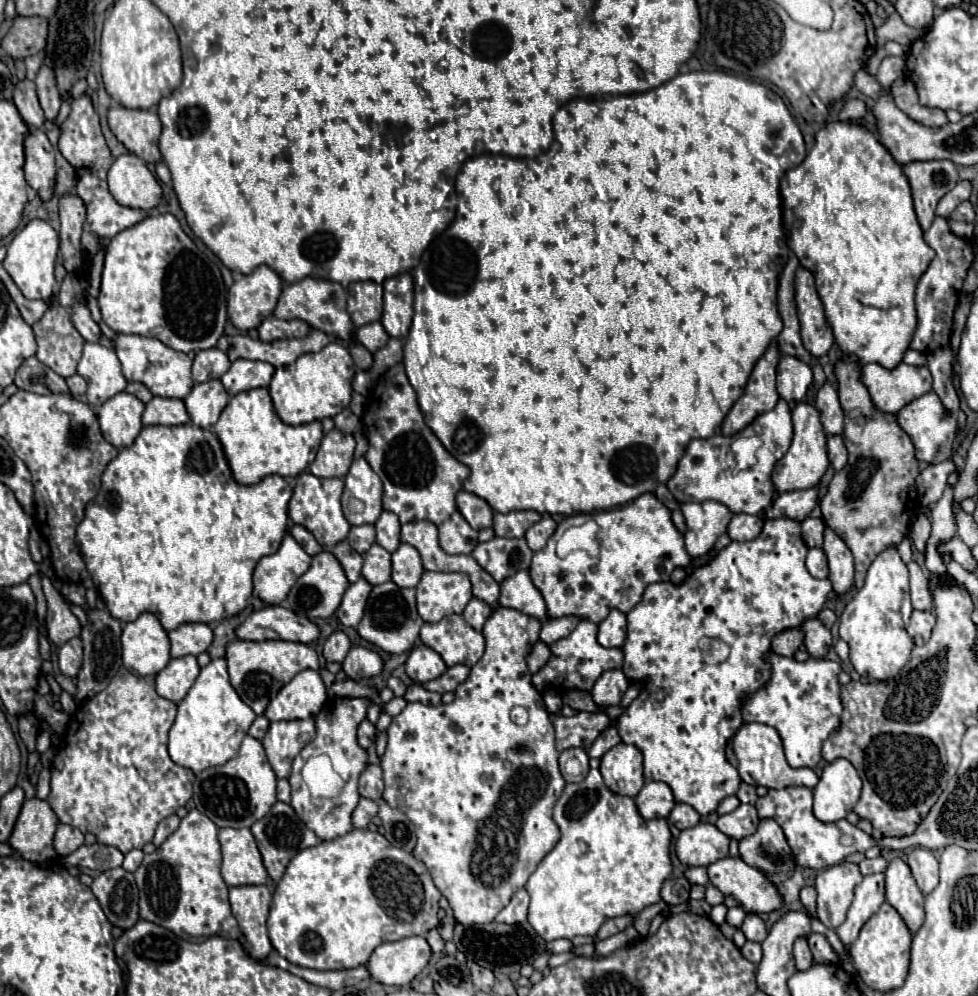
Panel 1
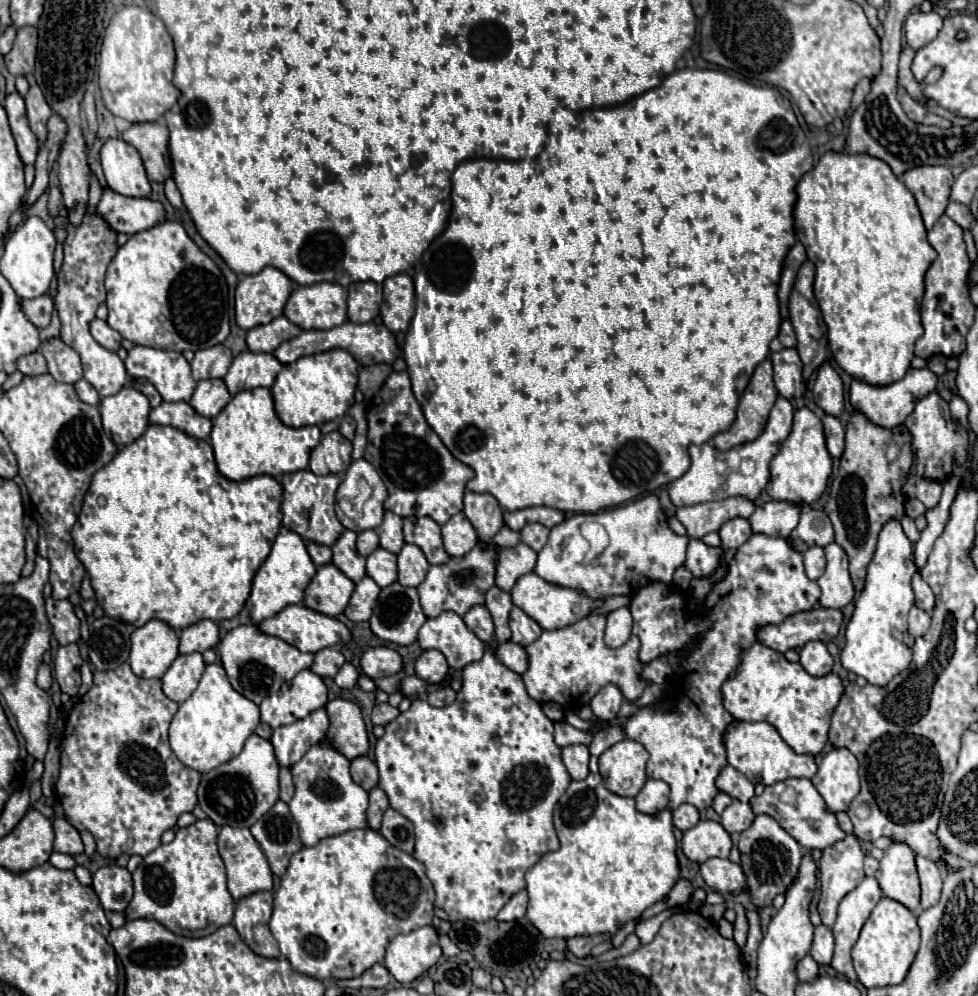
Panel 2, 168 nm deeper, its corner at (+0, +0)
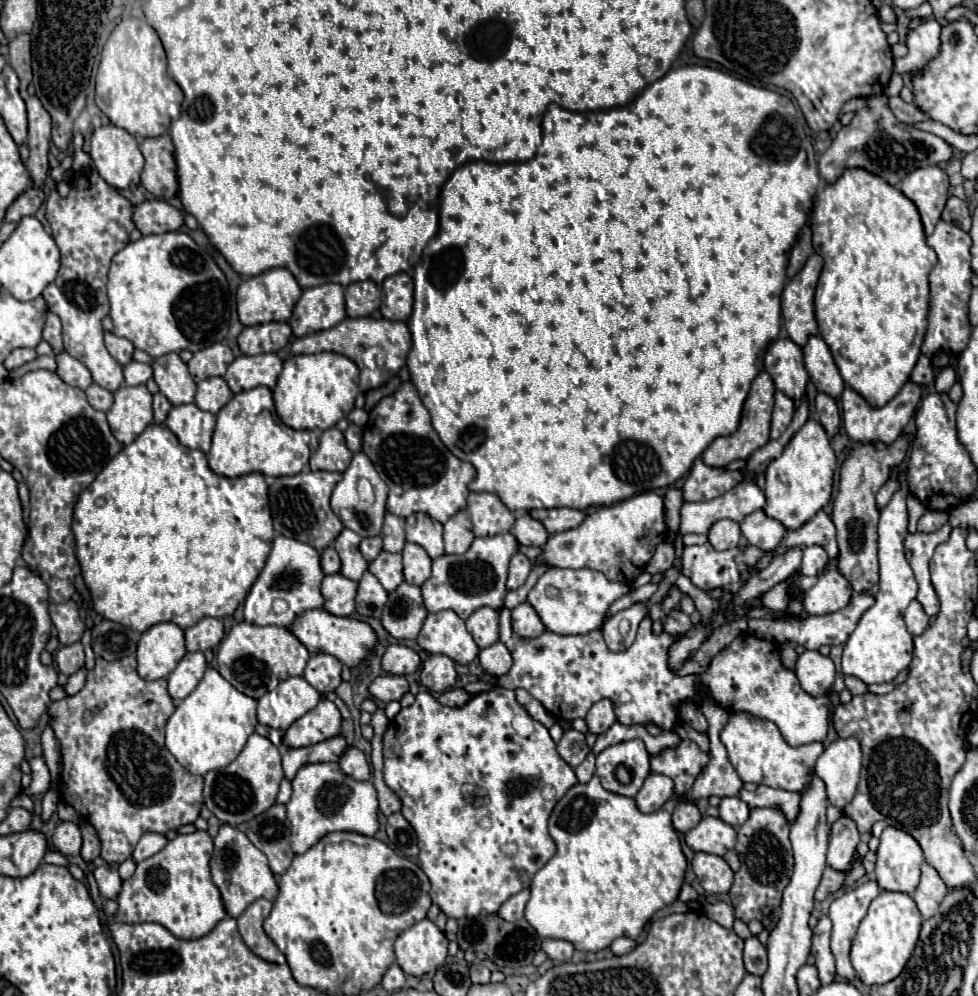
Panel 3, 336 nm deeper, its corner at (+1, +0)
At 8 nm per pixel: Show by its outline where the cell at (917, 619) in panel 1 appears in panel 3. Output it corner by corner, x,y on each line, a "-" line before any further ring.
913,600
909,604
909,608
905,610
905,624
907,624
907,630
913,636
923,634
925,628
929,626
929,616
923,612
923,608
921,608
921,604
917,600

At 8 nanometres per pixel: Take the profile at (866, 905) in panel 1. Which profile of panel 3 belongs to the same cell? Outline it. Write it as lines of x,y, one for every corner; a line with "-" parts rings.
863,880
855,888
847,890
843,896
835,898
829,908
829,918
833,922
831,932
831,952
837,962
837,974
841,978
853,980
857,976
849,960
849,948
859,928
859,922
865,918
867,908
873,898
877,898
879,886
875,880

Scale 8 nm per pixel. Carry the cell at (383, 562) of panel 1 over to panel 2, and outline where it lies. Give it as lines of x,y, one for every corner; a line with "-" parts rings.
384,548
374,550
374,554
370,554
366,562
366,574
374,578
374,582
378,582
380,588
390,586
398,578
396,556

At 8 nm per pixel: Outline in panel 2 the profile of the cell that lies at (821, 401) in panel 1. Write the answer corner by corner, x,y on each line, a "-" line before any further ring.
822,362
818,368
816,384
814,384
814,400
816,404
832,416
840,416
844,412
844,388
842,378
832,368
830,362

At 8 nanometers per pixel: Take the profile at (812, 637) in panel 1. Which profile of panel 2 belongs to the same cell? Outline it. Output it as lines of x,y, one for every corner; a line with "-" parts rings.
808,642
800,650
800,664
810,676
826,676
832,672
832,656
824,642

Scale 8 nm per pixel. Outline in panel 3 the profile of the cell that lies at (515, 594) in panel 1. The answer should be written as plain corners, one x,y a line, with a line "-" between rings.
549,568
529,592
527,602
535,608
547,630
555,634
587,634
603,626
603,616
609,604
627,592
627,584
611,582
597,570

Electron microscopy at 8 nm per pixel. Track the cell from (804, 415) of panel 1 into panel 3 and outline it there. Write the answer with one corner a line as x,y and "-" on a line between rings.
809,418
785,446
783,454
771,460
765,470
765,514
777,518
789,530
803,526
809,518
815,516
817,510
829,502
835,468
837,458
833,454
825,428
817,420

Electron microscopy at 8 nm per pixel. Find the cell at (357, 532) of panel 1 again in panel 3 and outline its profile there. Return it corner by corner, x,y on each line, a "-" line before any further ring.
371,536
371,538
363,538
361,542
361,554
367,562
375,560
377,554
381,552
381,538
379,536

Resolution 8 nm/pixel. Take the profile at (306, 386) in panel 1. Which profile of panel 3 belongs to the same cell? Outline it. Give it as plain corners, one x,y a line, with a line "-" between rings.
335,352
321,354
299,354
291,356
283,364
277,386
273,390
273,400
279,418
295,430
327,430
345,418
359,394
359,368
353,360

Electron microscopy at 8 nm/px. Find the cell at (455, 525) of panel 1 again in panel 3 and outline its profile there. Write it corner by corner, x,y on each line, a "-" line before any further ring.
465,510
457,512
445,524
445,532
443,532
445,554
463,554
465,550
469,550
473,538
475,536
473,536
473,530
471,530
469,514

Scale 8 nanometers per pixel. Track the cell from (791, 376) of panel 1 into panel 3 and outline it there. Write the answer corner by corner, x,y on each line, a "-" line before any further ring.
789,338
775,340
765,354
765,370
771,374
775,388
785,396
799,400
807,386
803,350

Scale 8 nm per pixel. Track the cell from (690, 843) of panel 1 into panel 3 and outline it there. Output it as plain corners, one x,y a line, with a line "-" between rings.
705,816
693,830
685,834
685,842
693,852
725,856
735,846
735,830
721,818

